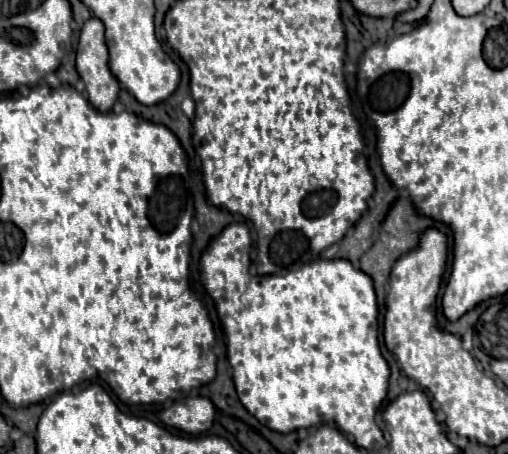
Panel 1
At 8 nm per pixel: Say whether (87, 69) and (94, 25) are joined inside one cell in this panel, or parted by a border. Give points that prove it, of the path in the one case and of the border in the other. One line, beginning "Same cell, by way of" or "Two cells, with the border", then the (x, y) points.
Same cell, by way of (88, 59)

